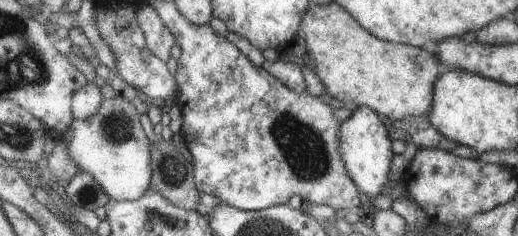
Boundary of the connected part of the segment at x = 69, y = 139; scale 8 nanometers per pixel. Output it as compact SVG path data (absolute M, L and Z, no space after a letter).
M116 94L112 98L103 97L98 108L90 116L87 116L84 120L74 119L62 134L55 135L57 141L64 143L70 160L79 170L92 176L98 186L101 186L101 189L106 193L106 196L115 201L133 201L150 190L150 143L142 131L138 117L139 114L131 101Z

